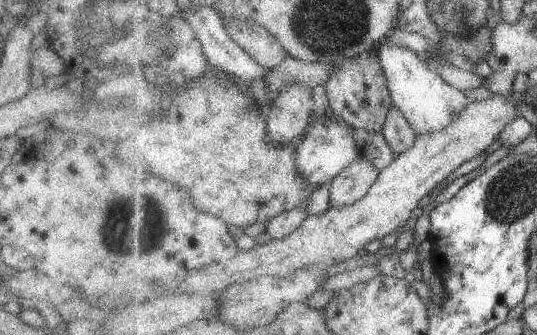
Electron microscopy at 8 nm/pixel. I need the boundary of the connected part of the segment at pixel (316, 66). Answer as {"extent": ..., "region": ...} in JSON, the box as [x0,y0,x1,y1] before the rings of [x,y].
{"extent":[267,54,337,96],"region":[[[289,54],[278,67],[270,71],[267,76],[267,83],[275,96],[288,83],[316,88],[316,86],[324,86],[328,82],[331,72],[336,67],[337,65],[295,59]]]}

